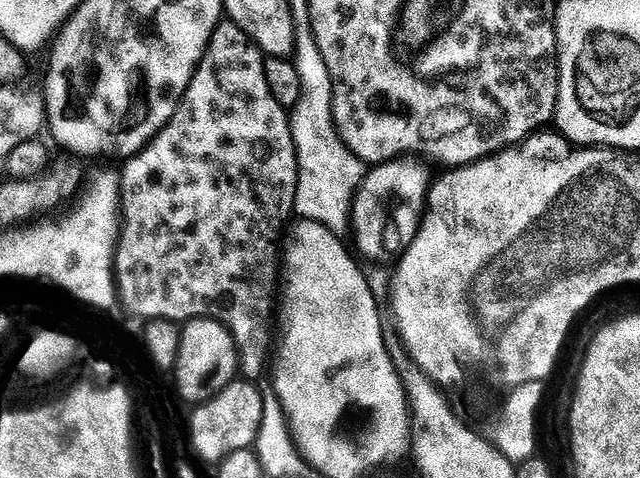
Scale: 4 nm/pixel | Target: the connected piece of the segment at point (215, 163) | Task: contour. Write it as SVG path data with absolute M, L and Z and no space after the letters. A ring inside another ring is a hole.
M219 24L218 27L221 44L237 44L237 48L233 48L233 60L229 60L229 64L221 60L221 72L217 72L217 68L213 68L213 52L205 52L209 60L202 58L169 125L126 163L129 165L125 173L122 171L119 176L121 196L145 196L145 164L161 164L165 152L177 160L177 168L181 168L185 156L189 156L189 160L201 160L203 156L205 164L197 168L197 176L201 176L199 188L193 188L195 196L191 196L191 202L175 206L171 218L155 228L151 262L137 264L143 268L119 268L119 273L129 304L140 312L153 313L156 320L188 322L208 318L224 324L237 344L240 375L246 381L257 382L269 360L273 291L279 288L279 245L290 223L289 215L294 215L297 206L297 147L293 141L290 113L271 98L267 78L261 80L266 57L257 60L257 55L262 53L260 48L253 52L257 45L249 48L233 28L223 28Z

